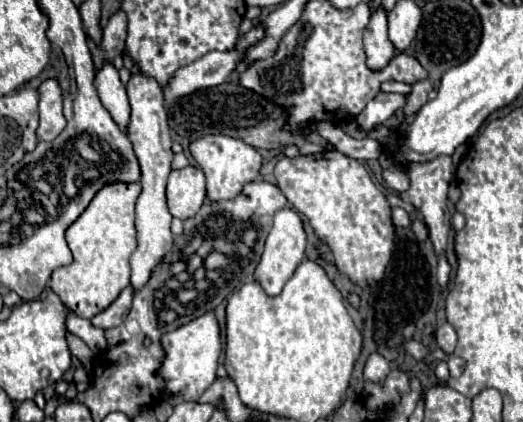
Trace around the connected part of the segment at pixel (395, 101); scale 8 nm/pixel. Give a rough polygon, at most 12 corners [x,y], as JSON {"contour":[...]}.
{"contour":[[380,93],[356,117],[364,131],[386,123],[404,105],[402,93]]}

